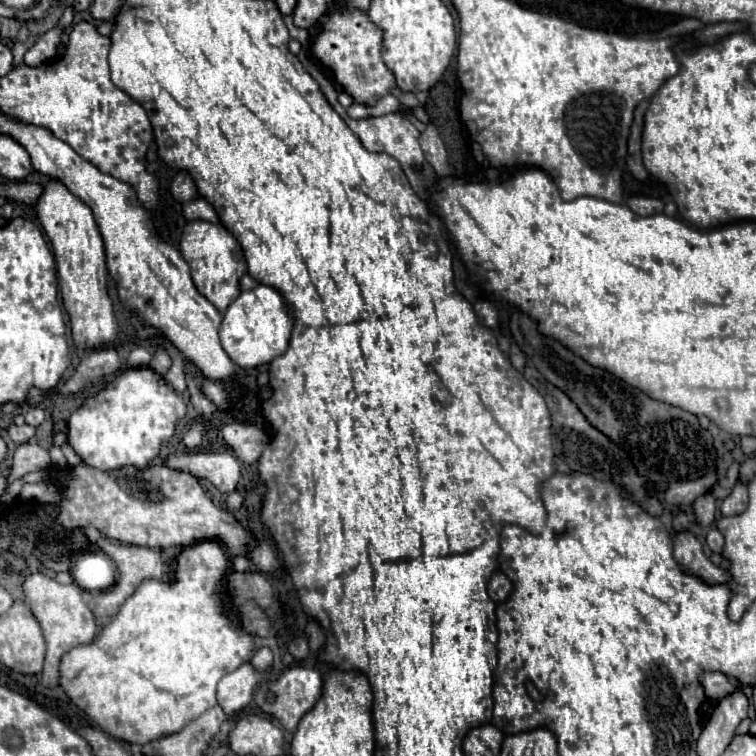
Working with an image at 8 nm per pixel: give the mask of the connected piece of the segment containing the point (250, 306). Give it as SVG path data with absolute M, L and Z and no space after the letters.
M258 285L256 289L242 291L228 307L222 319L220 341L230 359L244 369L254 369L270 363L274 357L282 355L288 349L290 333L294 327L294 317L286 307L282 293L268 285Z

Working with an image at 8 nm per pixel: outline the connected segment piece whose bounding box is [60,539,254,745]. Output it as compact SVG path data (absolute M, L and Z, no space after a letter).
M204 539L184 547L178 555L174 583L144 581L92 643L78 645L62 655L60 685L70 701L104 733L130 745L146 745L160 737L174 735L214 707L218 681L246 663L254 653L252 635L244 633L242 625L232 623L224 613L222 577L226 577L226 573L228 555L220 541Z

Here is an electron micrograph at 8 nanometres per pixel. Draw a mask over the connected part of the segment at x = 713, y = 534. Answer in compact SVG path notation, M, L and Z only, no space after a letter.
M710 529L710 531L708 531L706 543L708 543L708 547L710 547L714 553L722 553L722 549L724 549L724 537L722 537L722 533L720 533L718 529Z

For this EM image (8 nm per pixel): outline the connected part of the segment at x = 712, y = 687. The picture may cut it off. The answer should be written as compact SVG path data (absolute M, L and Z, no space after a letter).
M704 673L702 675L702 685L704 685L704 691L710 699L714 701L720 701L724 699L726 695L734 693L736 691L736 685L730 677L726 677L724 673Z

